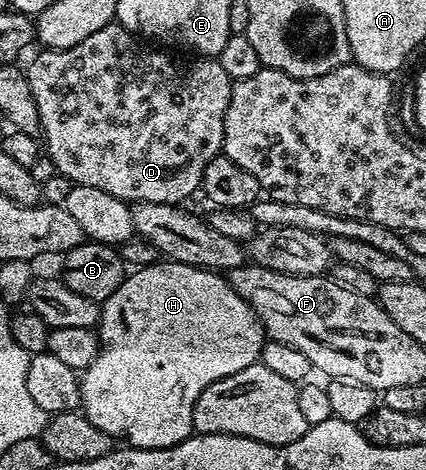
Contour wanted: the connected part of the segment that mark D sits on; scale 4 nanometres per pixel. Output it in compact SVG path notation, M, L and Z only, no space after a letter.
M110 24L99 28L99 32L95 32L92 36L87 36L87 40L75 44L75 48L38 49L38 54L30 60L29 66L24 67L25 79L29 82L31 96L35 100L40 133L45 133L43 146L47 151L47 158L53 161L52 169L56 173L65 175L70 182L78 186L103 188L103 192L111 192L111 196L130 204L138 202L181 204L184 203L184 198L191 197L193 193L196 195L200 191L207 164L222 153L223 120L233 91L233 82L227 76L227 72L223 72L221 63L216 57L197 56L192 59L194 62L184 62L183 59L177 58L173 62L171 55L160 54L157 50L144 50L140 44L142 45L128 28L120 24Z

